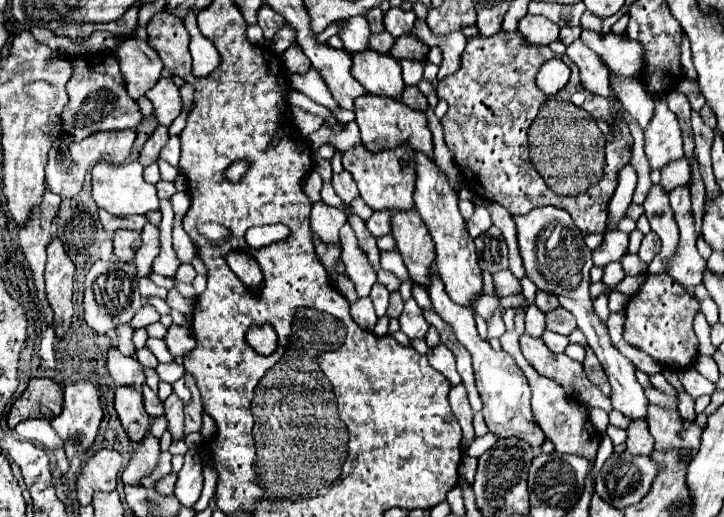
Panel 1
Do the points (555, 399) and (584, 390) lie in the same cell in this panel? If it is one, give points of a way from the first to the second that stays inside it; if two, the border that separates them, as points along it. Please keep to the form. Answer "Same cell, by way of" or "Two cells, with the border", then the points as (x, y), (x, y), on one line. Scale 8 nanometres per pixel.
Two cells, with the border (541, 376), (550, 378), (557, 382), (557, 384), (560, 384), (561, 388), (564, 388), (569, 396), (577, 399), (578, 403), (585, 405), (589, 409)

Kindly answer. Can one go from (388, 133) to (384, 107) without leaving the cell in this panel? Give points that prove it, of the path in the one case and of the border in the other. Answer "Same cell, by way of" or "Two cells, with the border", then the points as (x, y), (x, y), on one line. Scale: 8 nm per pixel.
Same cell, by way of (377, 121)

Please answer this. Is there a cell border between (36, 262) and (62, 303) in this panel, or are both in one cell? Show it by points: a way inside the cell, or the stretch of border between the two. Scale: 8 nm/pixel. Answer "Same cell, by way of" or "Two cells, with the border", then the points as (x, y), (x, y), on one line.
Two cells, with the border (52, 325), (54, 312), (46, 299), (44, 273), (46, 270), (46, 247), (54, 235)

